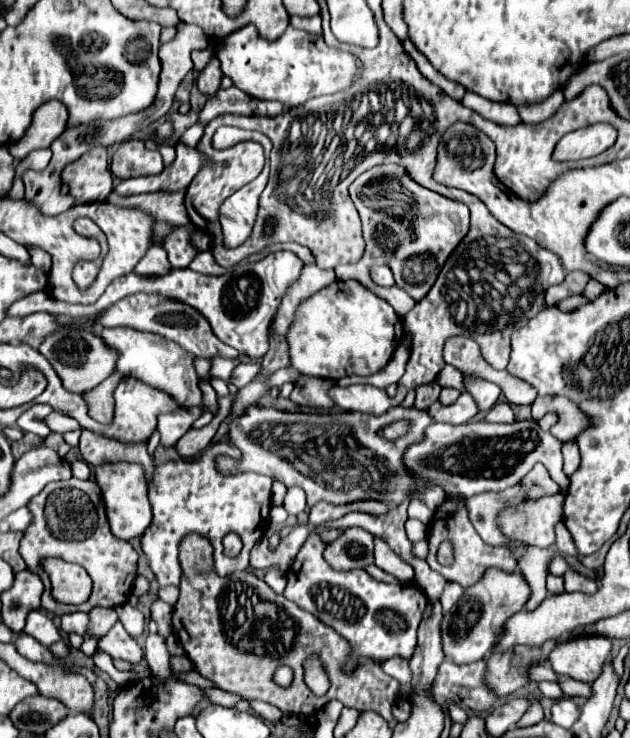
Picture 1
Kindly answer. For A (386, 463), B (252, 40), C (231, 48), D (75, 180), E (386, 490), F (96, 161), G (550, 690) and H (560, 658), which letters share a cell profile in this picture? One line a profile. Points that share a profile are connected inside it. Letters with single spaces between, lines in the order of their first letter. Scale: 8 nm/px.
A E
B C
D F
G
H

